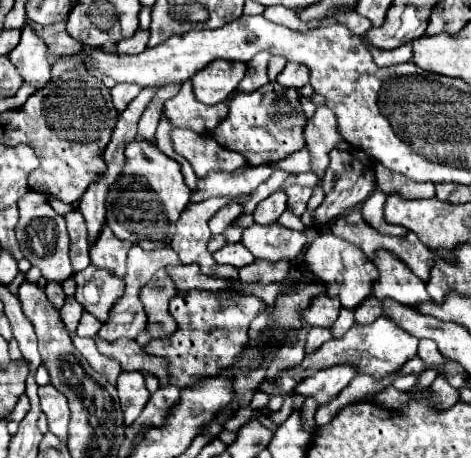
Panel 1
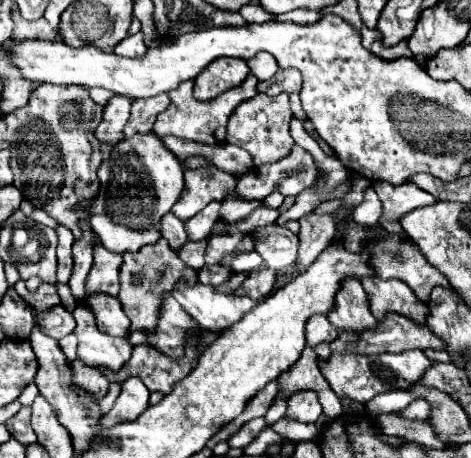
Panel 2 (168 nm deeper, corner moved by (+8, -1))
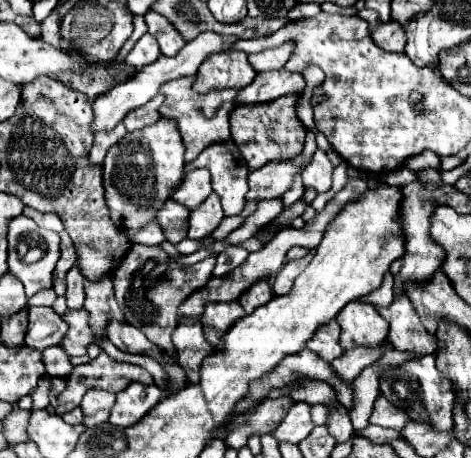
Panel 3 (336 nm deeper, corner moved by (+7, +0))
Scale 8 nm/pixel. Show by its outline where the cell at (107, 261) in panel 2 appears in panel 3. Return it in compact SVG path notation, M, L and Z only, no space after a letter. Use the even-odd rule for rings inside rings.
M111 275L99 277L97 281L85 279L85 293L87 293L87 299L85 299L83 307L91 315L89 323L93 327L93 333L97 337L105 339L107 323L111 319L123 321L123 313L121 313L121 309L117 305L117 299L115 299L115 289L113 289Z

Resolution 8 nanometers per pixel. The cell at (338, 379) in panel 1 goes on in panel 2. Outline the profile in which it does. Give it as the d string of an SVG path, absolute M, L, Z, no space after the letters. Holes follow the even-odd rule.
M296 392L290 400L288 400L288 410L286 416L290 420L296 422L304 422L304 424L314 424L318 420L318 416L322 414L322 406L318 404L316 392Z

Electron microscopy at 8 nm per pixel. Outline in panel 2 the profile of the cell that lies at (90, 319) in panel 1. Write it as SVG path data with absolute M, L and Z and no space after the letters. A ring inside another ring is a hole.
M70 334L70 336L66 336L64 340L60 340L60 342L58 342L58 346L60 346L60 350L64 352L64 356L66 356L68 364L76 360L76 342L78 342L78 340L76 340L76 336L74 336L74 334Z

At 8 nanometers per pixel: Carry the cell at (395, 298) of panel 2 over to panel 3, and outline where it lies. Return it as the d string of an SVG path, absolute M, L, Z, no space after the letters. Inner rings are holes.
M407 295L395 297L389 307L375 307L389 323L387 341L399 351L413 351L415 357L433 355L437 349L435 335L421 325L421 317L413 309Z

